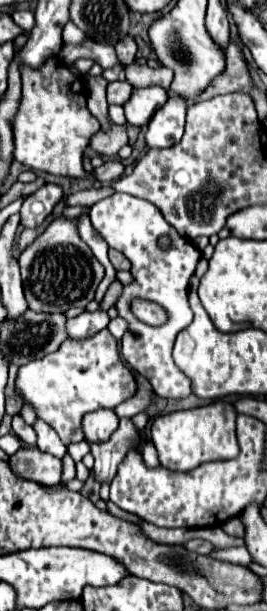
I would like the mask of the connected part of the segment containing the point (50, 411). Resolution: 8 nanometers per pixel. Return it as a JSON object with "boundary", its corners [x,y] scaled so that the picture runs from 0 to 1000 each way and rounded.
{"boundary":[[[412,540],[360,543],[322,556],[240,556],[232,566],[172,579],[157,589],[120,589],[75,599],[60,619],[60,651],[75,658],[112,658],[135,681],[187,694],[232,723],[262,730],[270,723],[307,723],[307,681],[367,668],[427,668],[479,655],[509,642],[509,625],[487,602],[457,592],[442,560]]]}

